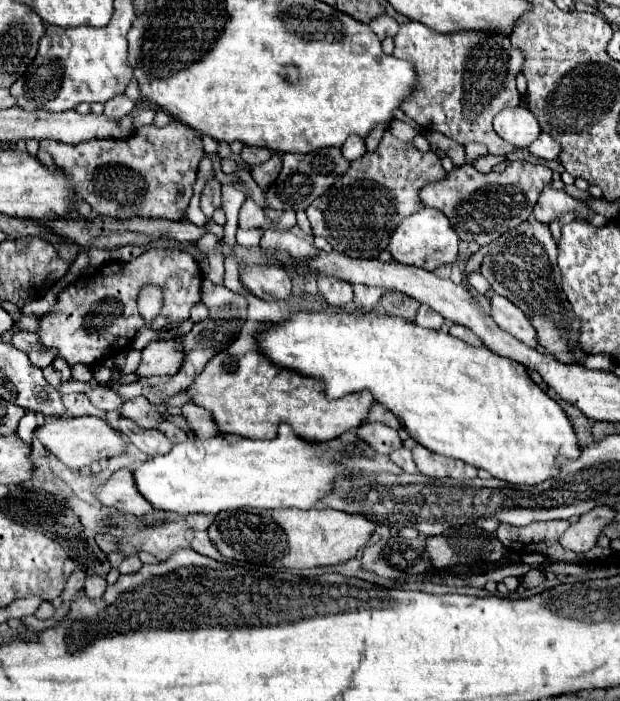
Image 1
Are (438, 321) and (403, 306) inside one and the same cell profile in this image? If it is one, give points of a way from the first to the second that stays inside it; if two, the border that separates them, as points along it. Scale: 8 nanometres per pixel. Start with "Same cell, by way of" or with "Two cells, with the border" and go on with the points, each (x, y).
Two cells, with the border (415, 321), (415, 318), (417, 317), (417, 312), (419, 311), (419, 308), (422, 305)

